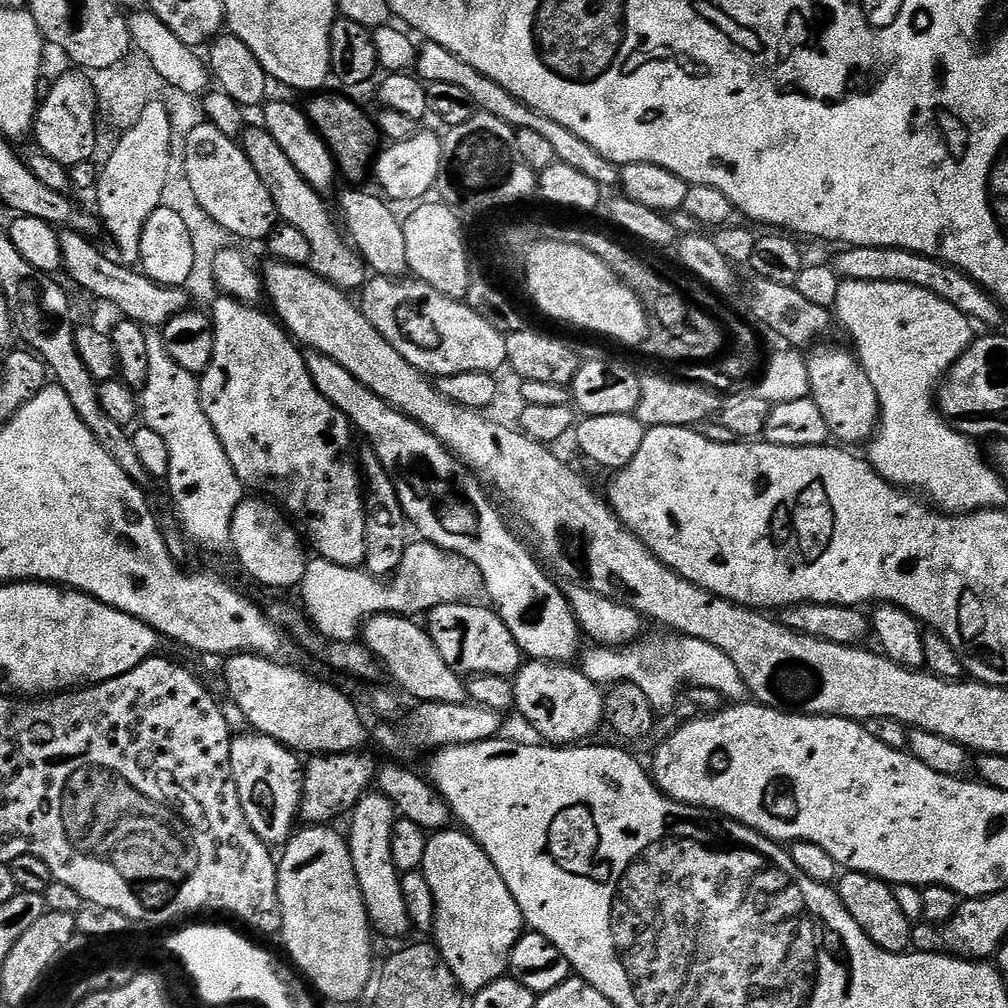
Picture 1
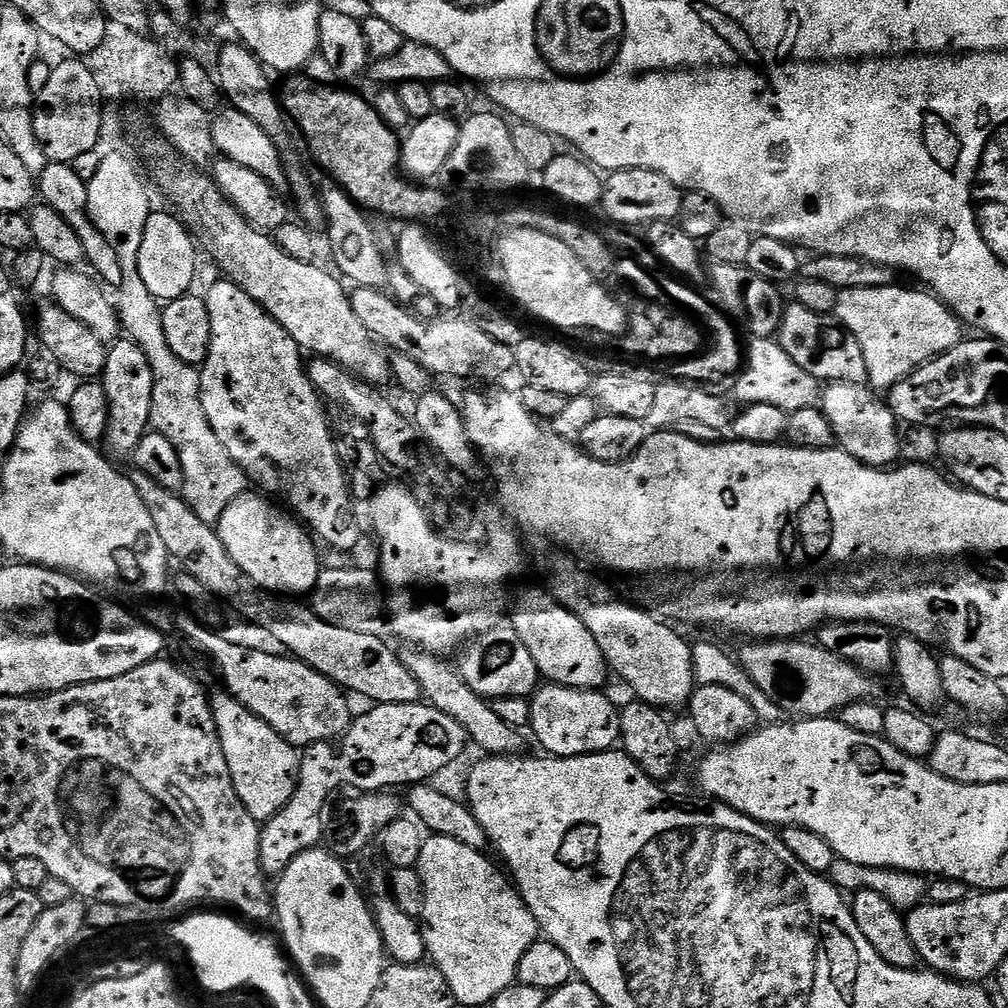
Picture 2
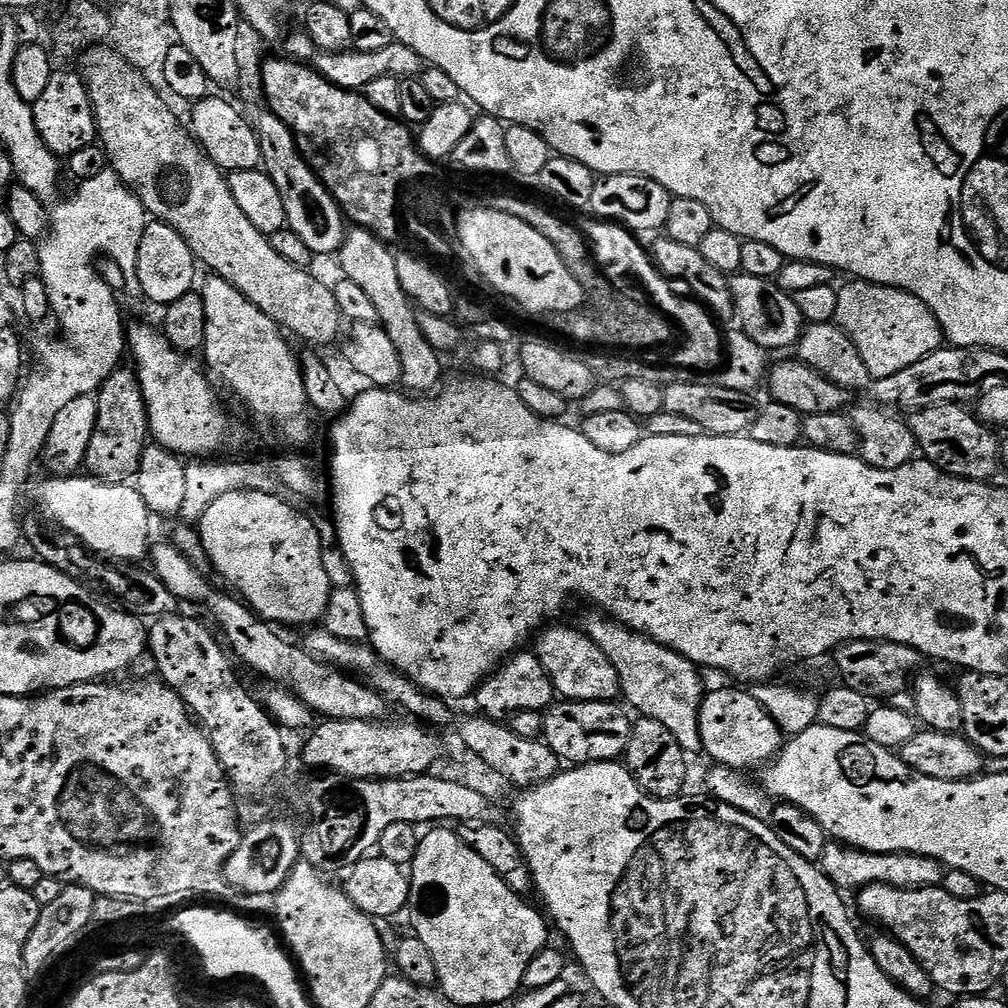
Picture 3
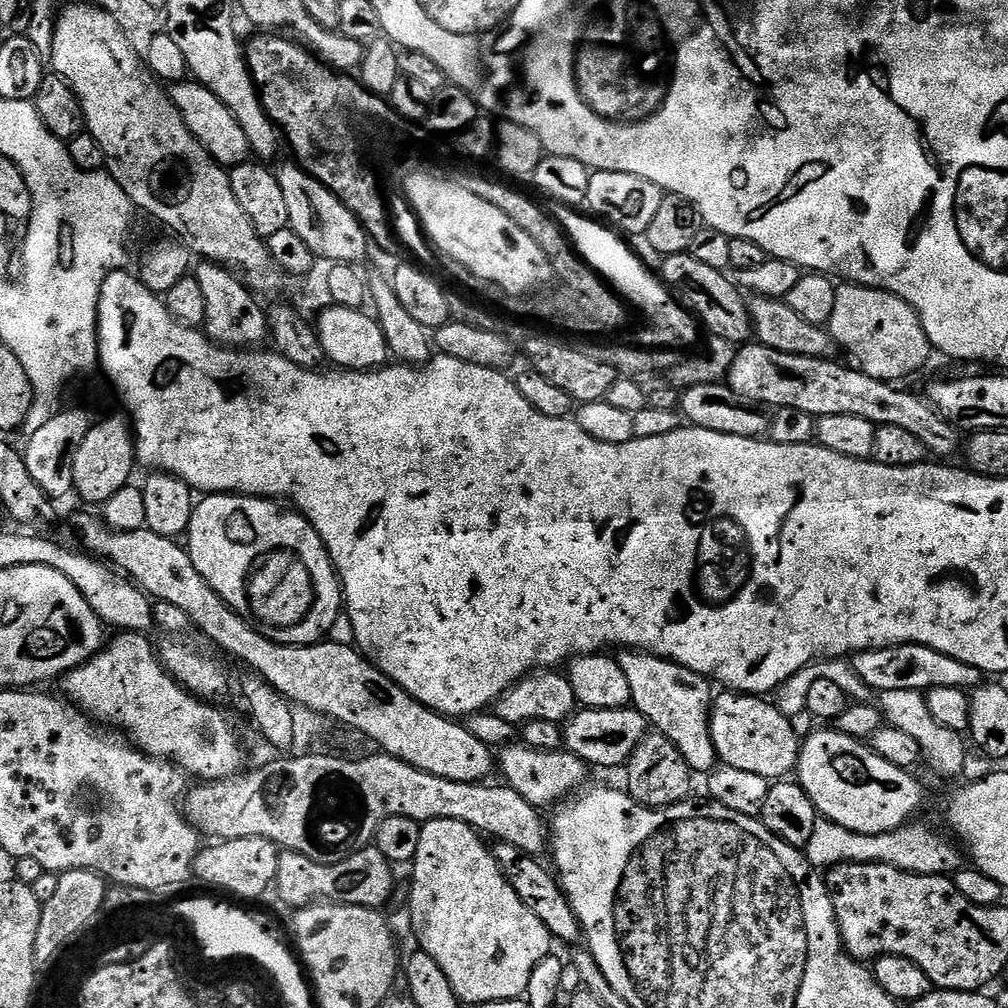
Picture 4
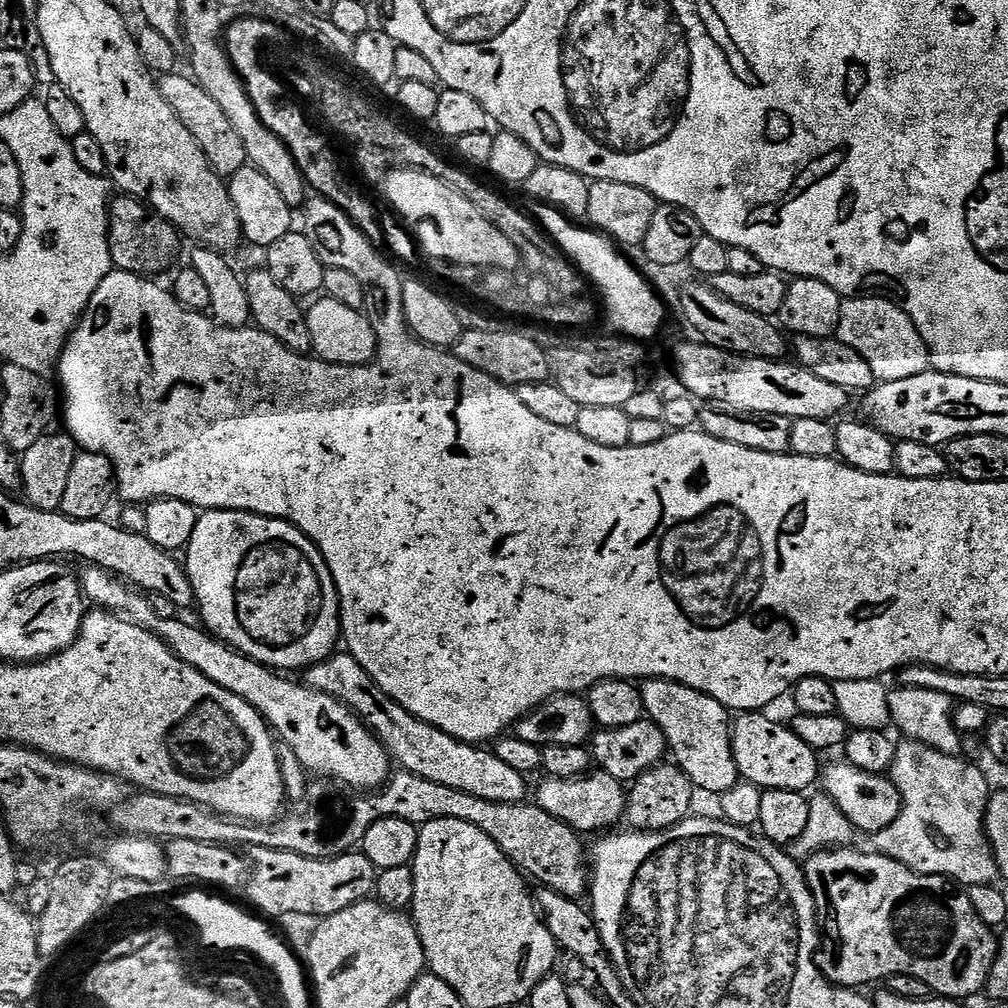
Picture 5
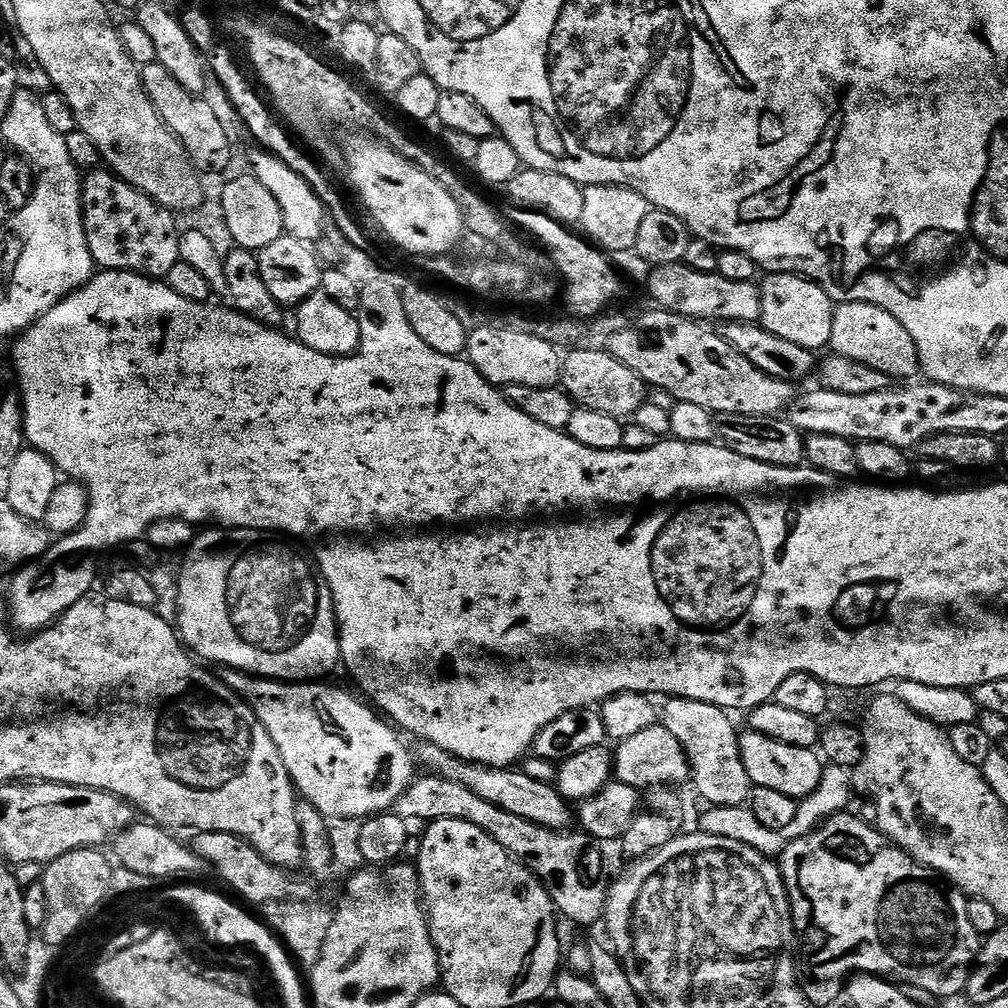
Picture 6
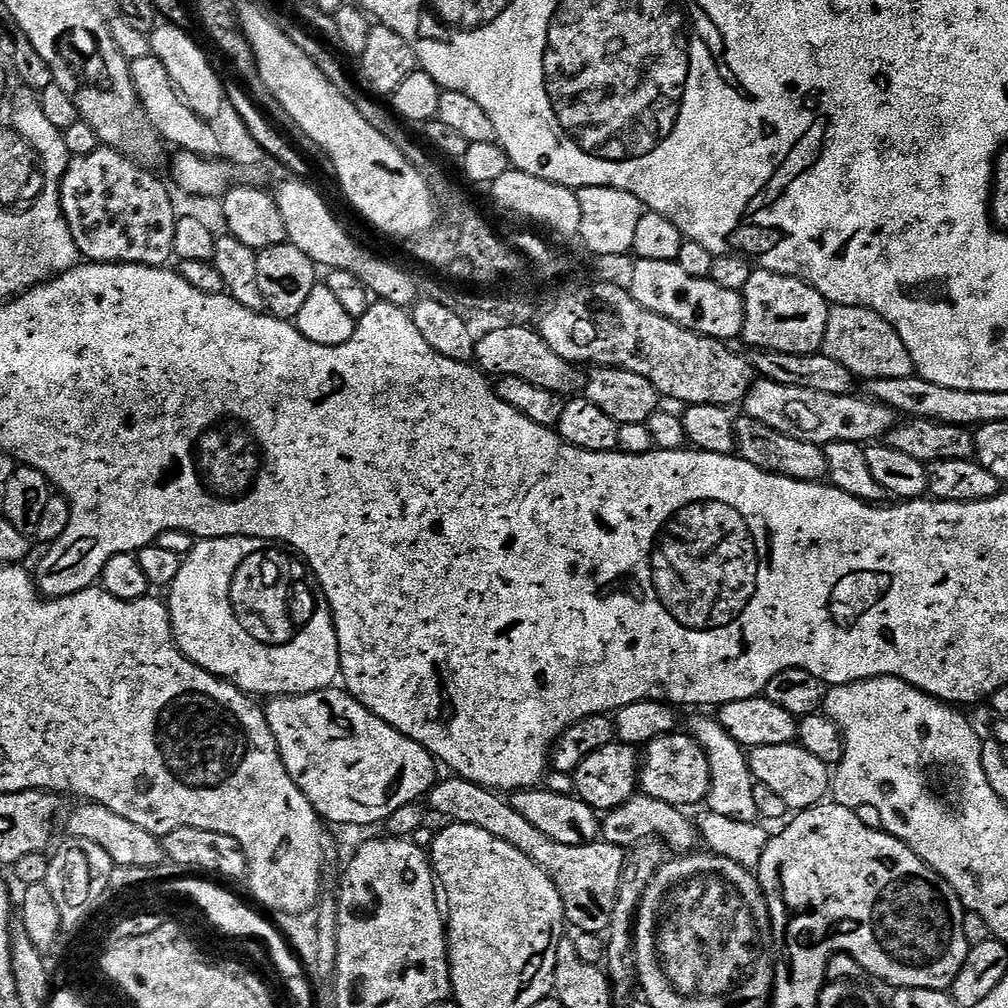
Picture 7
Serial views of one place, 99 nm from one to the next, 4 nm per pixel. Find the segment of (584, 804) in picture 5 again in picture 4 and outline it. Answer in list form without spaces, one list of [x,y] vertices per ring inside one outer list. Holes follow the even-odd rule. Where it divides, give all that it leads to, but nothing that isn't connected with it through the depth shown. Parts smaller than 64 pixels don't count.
[[[516,742],[513,748],[504,748],[498,752],[498,772],[504,775],[503,783],[507,787],[513,788],[522,798],[526,798],[526,802],[530,802],[530,806],[534,806],[538,810],[545,810],[544,808],[550,807],[551,804],[559,805],[561,802],[567,801],[573,794],[579,793],[589,783],[587,780],[590,768],[570,751],[543,752]]]

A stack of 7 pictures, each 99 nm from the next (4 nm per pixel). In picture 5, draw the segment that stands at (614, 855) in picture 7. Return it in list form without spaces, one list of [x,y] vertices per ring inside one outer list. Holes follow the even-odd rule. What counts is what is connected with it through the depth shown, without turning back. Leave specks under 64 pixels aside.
[[[400,770],[383,788],[372,794],[372,804],[364,804],[364,808],[360,808],[360,820],[356,820],[356,828],[352,828],[352,846],[356,846],[356,832],[364,828],[364,820],[378,820],[381,816],[402,818],[417,826],[438,818],[458,818],[462,822],[470,822],[470,826],[478,826],[482,834],[489,836],[525,877],[533,876],[537,885],[573,898],[583,897],[583,892],[585,895],[589,891],[590,868],[586,863],[586,848],[584,852],[584,844],[580,841],[583,840],[581,833],[546,814],[535,803],[486,802],[486,798],[474,798],[474,794],[462,794],[458,790],[450,790],[450,786],[423,780],[413,772]]]

